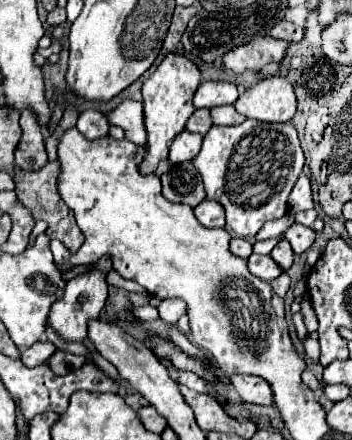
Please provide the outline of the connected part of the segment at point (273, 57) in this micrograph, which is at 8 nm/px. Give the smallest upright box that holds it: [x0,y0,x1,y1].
[223,36,287,74]

